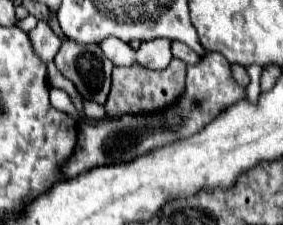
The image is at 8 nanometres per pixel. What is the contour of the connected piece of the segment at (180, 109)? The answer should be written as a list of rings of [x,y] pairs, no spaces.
[[[209,52],[197,66],[187,66],[185,96],[177,100],[177,106],[165,108],[165,112],[157,112],[157,116],[119,116],[101,122],[81,122],[73,156],[65,162],[65,168],[61,168],[61,180],[71,180],[73,176],[101,164],[127,162],[151,152],[153,148],[173,144],[173,140],[193,136],[193,132],[201,132],[201,128],[205,128],[205,124],[209,124],[217,112],[237,104],[237,100],[243,98],[247,98],[247,90],[233,80],[231,64],[225,60],[225,56]]]

